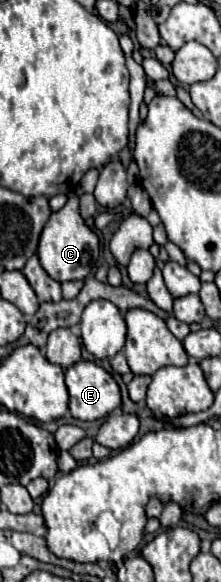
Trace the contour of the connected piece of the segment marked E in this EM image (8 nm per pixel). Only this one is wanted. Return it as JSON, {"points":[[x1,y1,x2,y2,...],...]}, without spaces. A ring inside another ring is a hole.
{"points":[[78,362,66,370,70,412,74,418,100,420,122,406,116,380,94,362]]}

